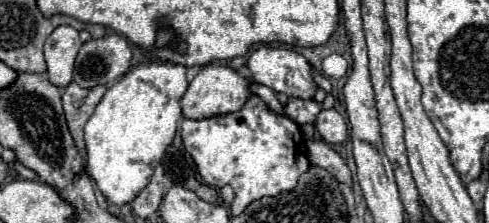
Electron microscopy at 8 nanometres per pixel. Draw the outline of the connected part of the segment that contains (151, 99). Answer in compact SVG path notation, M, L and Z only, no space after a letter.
M145 62L131 68L119 82L109 86L93 116L85 126L85 166L83 172L95 182L99 192L109 204L125 206L137 198L137 194L149 184L153 168L161 162L167 146L173 142L177 132L177 120L181 118L179 100L187 90L187 68L179 64Z

